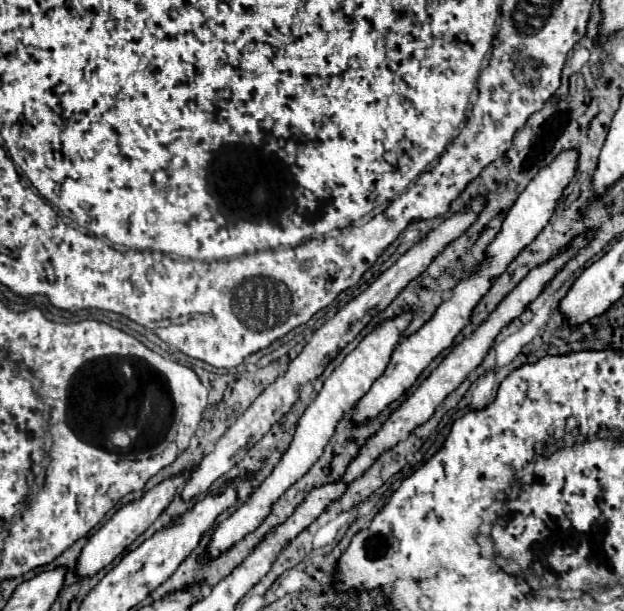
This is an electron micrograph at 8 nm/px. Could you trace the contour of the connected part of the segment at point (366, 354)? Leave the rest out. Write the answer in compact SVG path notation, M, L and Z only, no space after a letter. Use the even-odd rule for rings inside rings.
M405 313L405 315L399 315L395 319L389 319L381 325L377 325L347 357L345 361L325 379L325 385L323 389L319 391L319 395L315 397L315 401L305 409L303 417L299 419L299 425L297 425L297 431L293 435L293 441L289 445L289 449L285 451L285 455L281 457L279 465L273 469L273 473L259 485L259 489L247 499L245 505L241 505L229 519L225 519L223 523L217 525L217 529L213 531L213 537L209 541L209 547L205 551L205 557L203 559L211 559L211 557L217 557L219 553L223 553L225 549L229 549L233 543L237 543L237 539L245 537L247 533L255 531L261 521L269 515L271 511L271 505L297 481L301 479L301 475L305 475L305 471L309 471L309 467L319 459L321 451L325 449L325 445L329 443L329 439L333 437L335 433L335 427L339 423L339 419L345 415L345 411L349 411L367 391L369 387L375 383L377 377L383 375L389 359L391 359L391 353L395 349L395 345L399 343L399 339L403 337L403 331L405 327L409 325L411 321L411 315Z

